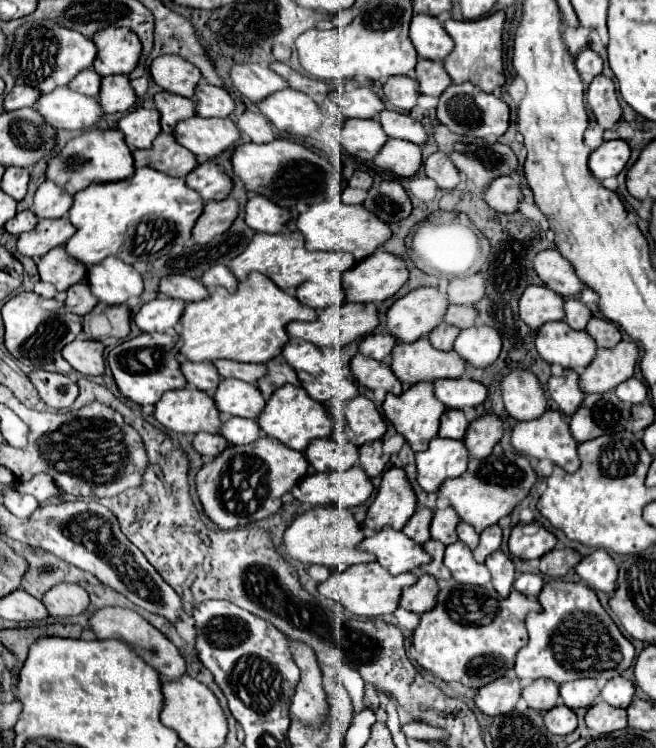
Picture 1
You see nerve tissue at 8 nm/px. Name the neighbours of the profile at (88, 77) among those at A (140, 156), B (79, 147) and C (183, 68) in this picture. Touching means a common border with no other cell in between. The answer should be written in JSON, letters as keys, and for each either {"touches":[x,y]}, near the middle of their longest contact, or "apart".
{"A":"apart","B":"apart","C":"apart"}

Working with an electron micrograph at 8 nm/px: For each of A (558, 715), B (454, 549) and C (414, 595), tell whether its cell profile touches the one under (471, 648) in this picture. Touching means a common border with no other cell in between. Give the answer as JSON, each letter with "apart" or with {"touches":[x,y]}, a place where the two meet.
{"A":"apart","B":{"touches":[470,584]},"C":{"touches":[435,601]}}

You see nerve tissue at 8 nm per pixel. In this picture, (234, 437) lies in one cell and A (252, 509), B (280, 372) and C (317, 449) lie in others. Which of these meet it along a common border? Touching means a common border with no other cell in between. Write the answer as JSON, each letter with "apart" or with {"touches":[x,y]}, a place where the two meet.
{"A":{"touches":[246,443]},"B":"apart","C":"apart"}

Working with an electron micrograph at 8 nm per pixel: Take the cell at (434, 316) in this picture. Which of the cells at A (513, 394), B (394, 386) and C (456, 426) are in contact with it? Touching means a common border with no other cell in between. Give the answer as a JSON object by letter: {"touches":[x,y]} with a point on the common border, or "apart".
{"A":"apart","B":"apart","C":"apart"}

